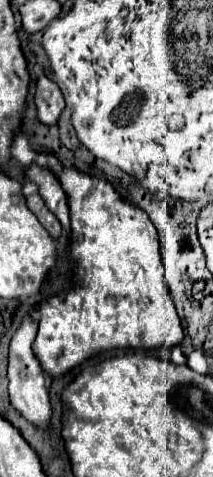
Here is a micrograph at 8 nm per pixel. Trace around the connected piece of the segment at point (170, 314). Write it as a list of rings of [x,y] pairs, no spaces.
[[[64,169],[58,177],[70,203],[72,221],[72,257],[76,259],[74,285],[70,291],[50,297],[38,309],[38,331],[34,339],[34,355],[44,373],[60,379],[86,359],[110,349],[158,349],[170,339],[170,347],[184,339],[180,317],[170,301],[164,285],[164,267],[158,247],[158,233],[150,217],[136,205],[122,201],[114,187],[104,179],[96,179],[74,169]]]

